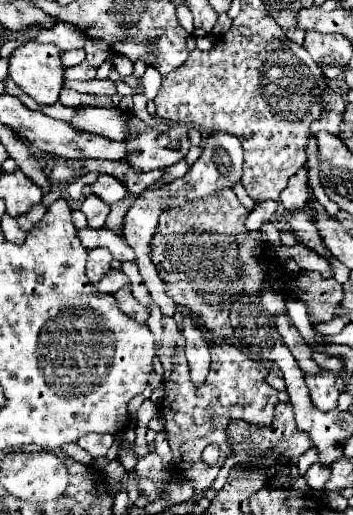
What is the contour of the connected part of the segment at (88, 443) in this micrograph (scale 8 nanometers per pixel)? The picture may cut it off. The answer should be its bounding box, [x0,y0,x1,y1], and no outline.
[78,433,114,457]

